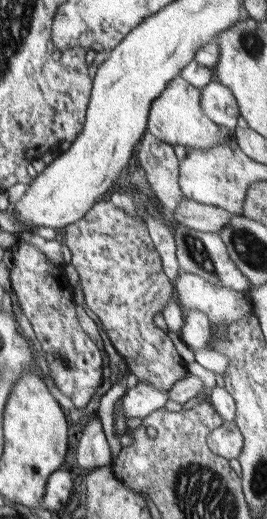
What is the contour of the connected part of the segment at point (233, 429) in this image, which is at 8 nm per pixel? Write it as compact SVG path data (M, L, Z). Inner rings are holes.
M224 421L216 431L208 435L207 443L214 454L232 460L242 452L243 435L234 421Z

